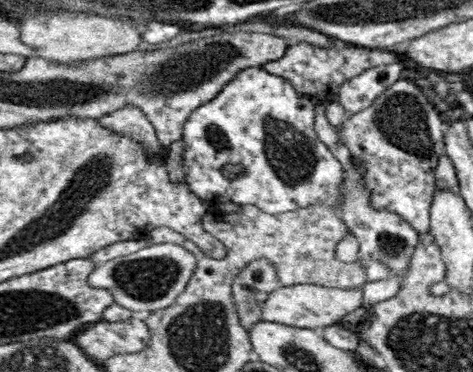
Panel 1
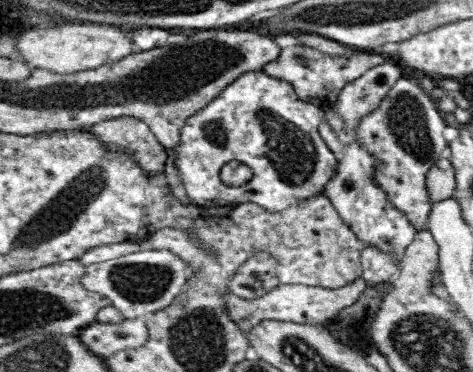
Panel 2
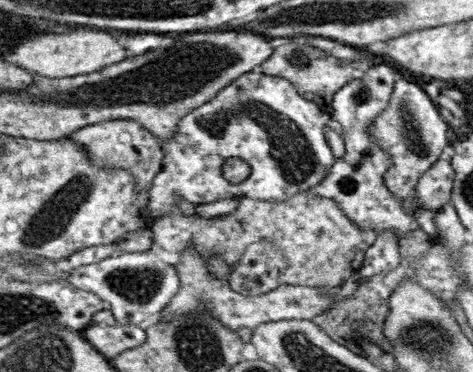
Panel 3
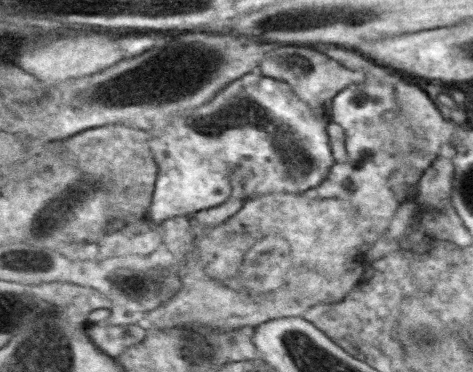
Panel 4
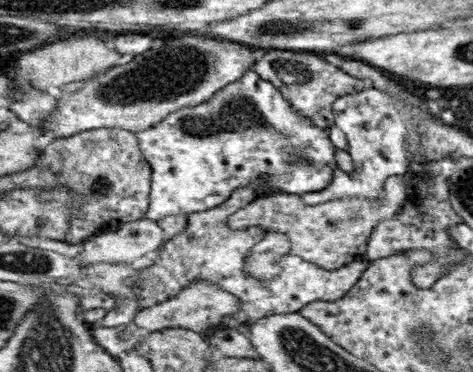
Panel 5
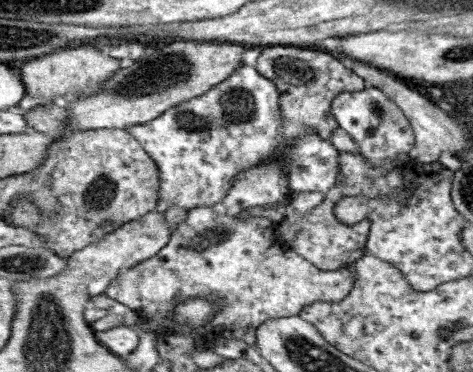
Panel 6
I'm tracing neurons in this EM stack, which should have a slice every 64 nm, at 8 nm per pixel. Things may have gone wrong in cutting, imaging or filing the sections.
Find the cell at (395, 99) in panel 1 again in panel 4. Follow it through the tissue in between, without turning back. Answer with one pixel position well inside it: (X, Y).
(418, 124)

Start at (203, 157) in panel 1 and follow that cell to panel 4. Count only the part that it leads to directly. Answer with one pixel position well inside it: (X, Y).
(258, 125)

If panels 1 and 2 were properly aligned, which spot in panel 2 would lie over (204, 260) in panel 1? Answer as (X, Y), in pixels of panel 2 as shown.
(204, 263)

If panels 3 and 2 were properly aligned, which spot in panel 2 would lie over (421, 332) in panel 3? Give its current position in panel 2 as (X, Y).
(418, 334)

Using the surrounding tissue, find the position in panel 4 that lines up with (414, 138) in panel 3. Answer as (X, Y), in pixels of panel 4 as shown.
(414, 136)

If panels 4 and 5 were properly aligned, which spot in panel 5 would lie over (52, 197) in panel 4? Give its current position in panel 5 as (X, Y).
(51, 198)

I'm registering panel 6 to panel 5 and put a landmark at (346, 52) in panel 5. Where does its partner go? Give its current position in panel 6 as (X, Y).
(348, 48)

